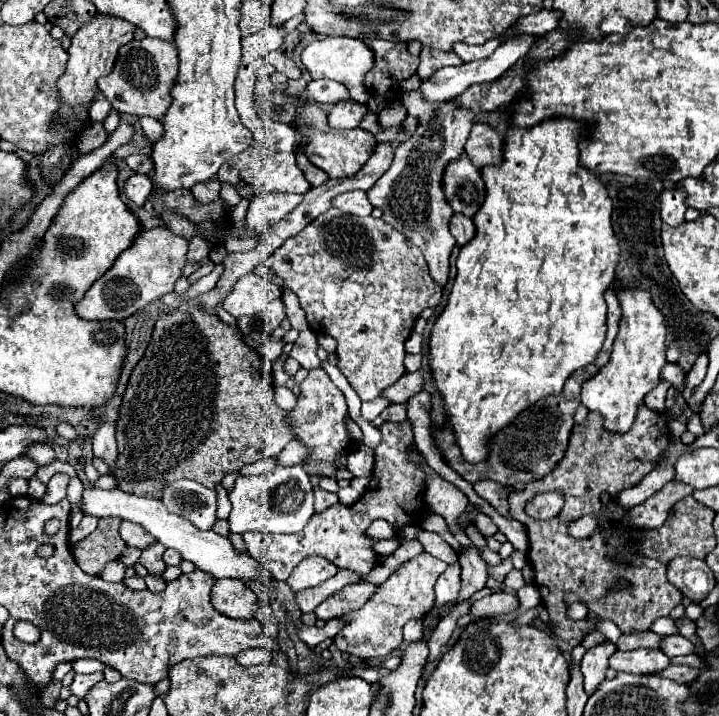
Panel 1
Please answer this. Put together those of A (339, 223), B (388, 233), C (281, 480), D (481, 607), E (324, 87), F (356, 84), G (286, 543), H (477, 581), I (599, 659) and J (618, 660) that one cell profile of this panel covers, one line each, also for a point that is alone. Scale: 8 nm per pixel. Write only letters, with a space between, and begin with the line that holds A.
A B
C
D
E
F
G
H
I
J

